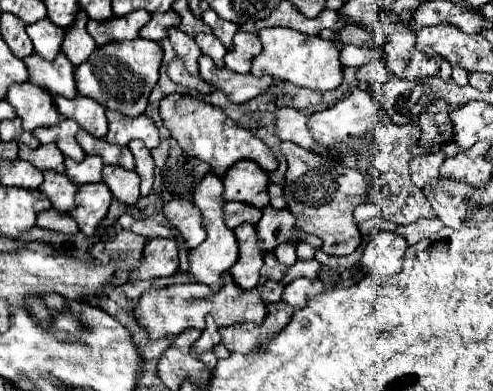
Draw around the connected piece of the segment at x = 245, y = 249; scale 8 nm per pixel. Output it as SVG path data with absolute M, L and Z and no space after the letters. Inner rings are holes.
M244 223L234 229L234 235L238 239L238 261L230 269L230 275L234 283L242 291L250 291L258 285L260 279L260 267L262 267L262 251L258 251L258 239L256 229L250 223Z

